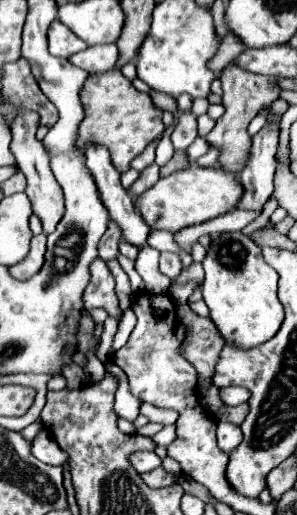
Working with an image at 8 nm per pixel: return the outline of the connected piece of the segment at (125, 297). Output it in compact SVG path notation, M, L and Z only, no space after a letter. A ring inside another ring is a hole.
M117 260L107 262L107 266L114 276L115 292L119 301L119 306L122 311L124 311L131 306L133 299L129 278Z

